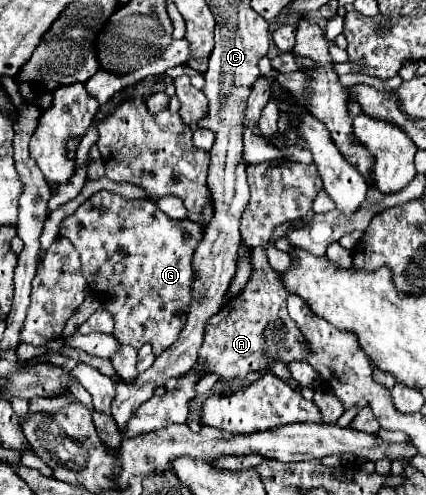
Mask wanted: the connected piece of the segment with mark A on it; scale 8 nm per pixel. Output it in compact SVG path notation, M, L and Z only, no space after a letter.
M263 247L253 249L251 269L253 269L253 273L245 285L245 291L241 291L239 295L229 299L219 309L219 313L209 317L209 321L205 323L205 337L203 337L203 343L199 349L197 363L205 365L205 373L217 373L223 381L245 379L249 373L267 371L267 367L271 371L273 363L277 363L277 361L287 363L287 365L293 361L305 361L305 349L309 349L309 345L305 345L305 337L301 337L301 329L297 329L297 325L293 325L293 321L289 319L289 313L285 313L287 293L285 293L285 289L281 289L281 281L277 281L277 271L269 265Z

